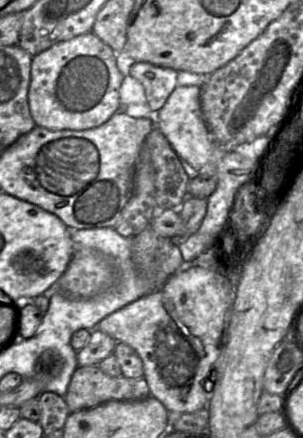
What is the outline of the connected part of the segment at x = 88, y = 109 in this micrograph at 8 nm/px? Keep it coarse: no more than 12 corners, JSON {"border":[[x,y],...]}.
{"border":[[92,32],[33,56],[36,126],[82,131],[120,106],[117,53]]}

